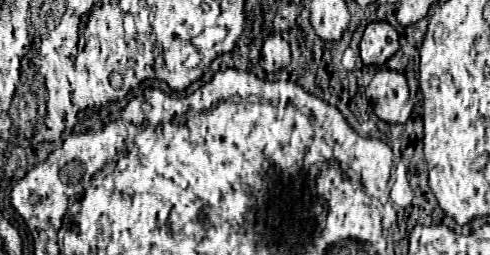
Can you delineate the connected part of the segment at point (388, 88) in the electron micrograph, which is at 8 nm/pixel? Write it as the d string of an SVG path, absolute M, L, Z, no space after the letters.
M379 70L373 80L369 82L367 90L365 90L375 114L387 122L387 124L405 124L411 110L413 110L413 104L409 102L409 88L407 88L407 80L403 74L395 72L395 70Z

